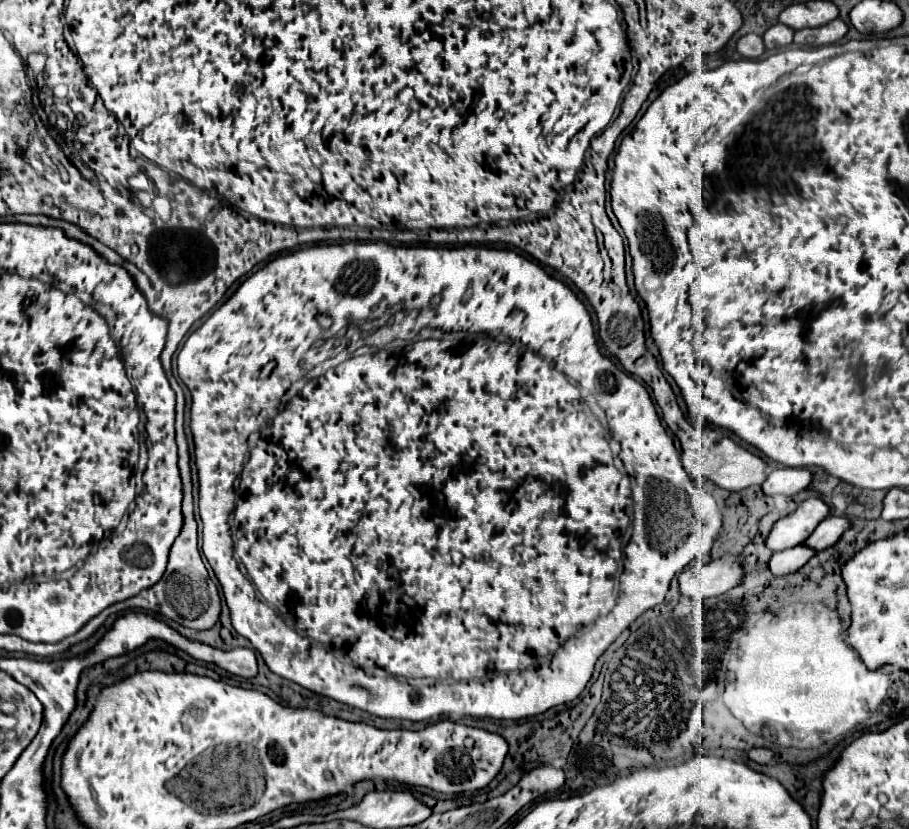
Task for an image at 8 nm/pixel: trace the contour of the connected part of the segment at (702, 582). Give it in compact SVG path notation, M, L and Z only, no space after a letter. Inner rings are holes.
M715 560L689 568L677 576L679 592L691 600L721 596L741 584L741 566L735 560Z

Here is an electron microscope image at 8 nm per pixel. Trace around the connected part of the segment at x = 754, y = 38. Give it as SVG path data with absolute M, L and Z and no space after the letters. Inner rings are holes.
M745 34L739 38L737 42L737 52L745 58L761 58L763 52L765 52L765 46L763 46L763 38L757 36L757 34Z

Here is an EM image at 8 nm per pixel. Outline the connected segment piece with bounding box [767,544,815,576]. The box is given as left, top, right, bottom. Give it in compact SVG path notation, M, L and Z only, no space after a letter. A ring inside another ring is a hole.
M799 544L797 548L789 548L785 552L775 552L769 558L767 568L773 576L787 576L787 574L799 570L811 556L815 556L815 552Z

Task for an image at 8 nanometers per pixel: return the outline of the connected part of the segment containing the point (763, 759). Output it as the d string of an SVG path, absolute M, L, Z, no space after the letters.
M753 748L753 750L749 752L749 758L755 760L757 764L769 764L771 758L773 758L773 752L767 750L767 748Z

